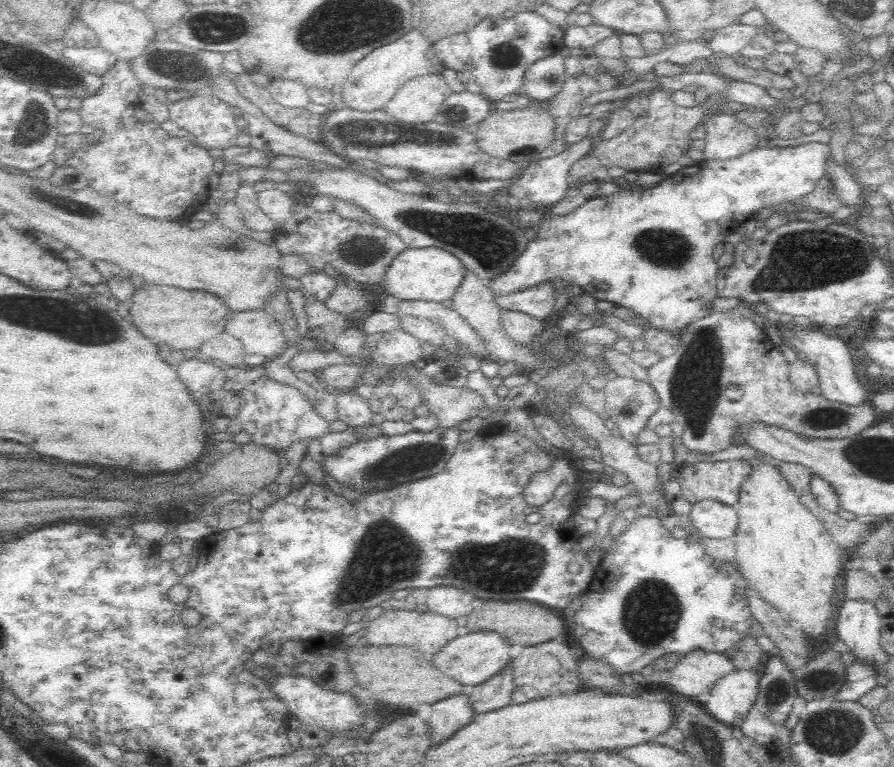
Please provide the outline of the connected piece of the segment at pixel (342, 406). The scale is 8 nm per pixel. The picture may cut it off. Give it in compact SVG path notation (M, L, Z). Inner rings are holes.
M353 389L345 390L337 395L337 420L341 420L349 428L366 428L372 422L373 413L370 411L367 398L363 398Z

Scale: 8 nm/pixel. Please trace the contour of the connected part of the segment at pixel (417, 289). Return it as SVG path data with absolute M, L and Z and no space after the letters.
M434 247L428 249L404 249L404 252L398 254L398 256L390 262L390 266L388 266L388 270L386 270L384 274L384 280L382 280L381 285L385 296L390 295L400 302L450 302L453 299L454 292L456 292L456 289L460 286L460 282L462 282L464 268L465 266L460 262L460 259L456 258L454 254L447 250Z

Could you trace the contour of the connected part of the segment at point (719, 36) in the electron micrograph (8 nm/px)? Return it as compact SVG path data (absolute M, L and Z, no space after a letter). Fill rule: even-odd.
M736 22L715 30L714 34L710 38L706 38L705 42L711 54L720 52L726 57L734 57L741 52L747 42L750 42L752 36L758 32L759 30L756 26Z

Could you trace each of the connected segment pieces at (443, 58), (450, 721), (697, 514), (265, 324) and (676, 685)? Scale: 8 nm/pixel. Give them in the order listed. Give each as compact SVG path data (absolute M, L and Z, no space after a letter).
M534 11L516 12L516 16L489 18L480 22L468 34L442 38L434 44L436 56L448 70L467 71L480 86L480 94L496 103L521 96L526 69L556 53L566 53L565 31Z
M454 696L432 705L432 712L425 720L430 727L430 748L447 741L464 728L475 716L469 697Z
M706 499L693 503L689 515L699 530L699 535L706 536L706 538L726 540L734 536L738 528L737 510L717 500Z
M263 309L233 312L225 330L242 341L244 354L277 357L287 344L282 325Z
M696 650L684 655L670 669L666 684L679 696L695 700L700 694L709 693L717 681L734 670L733 663L724 654Z

